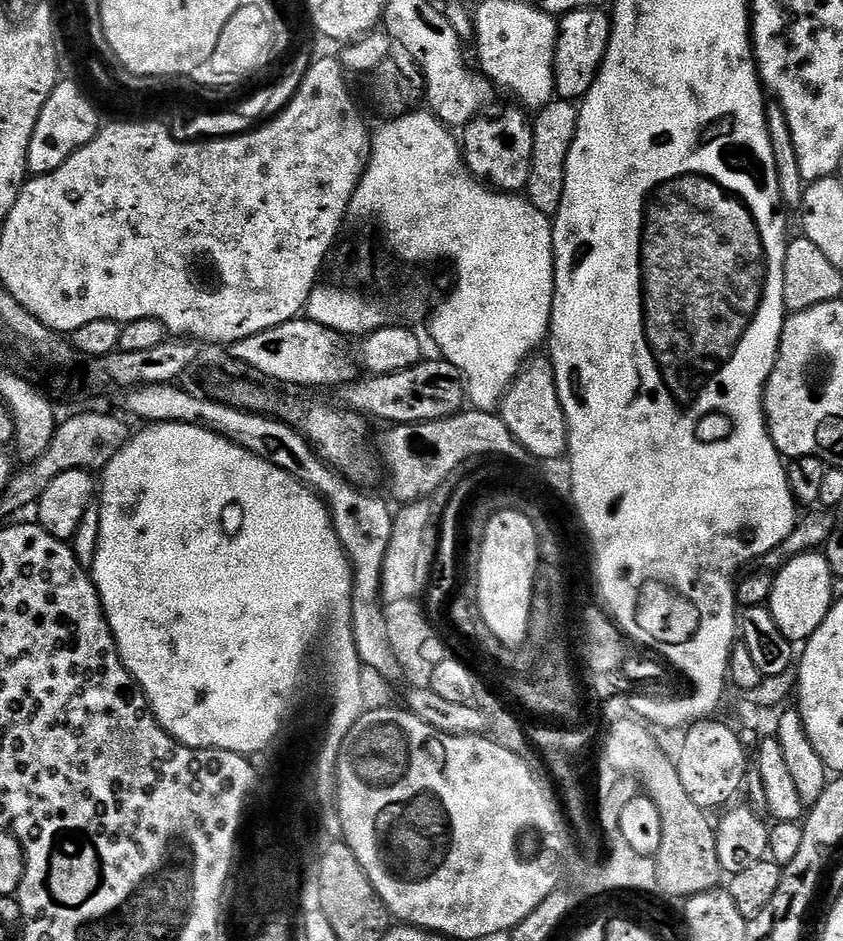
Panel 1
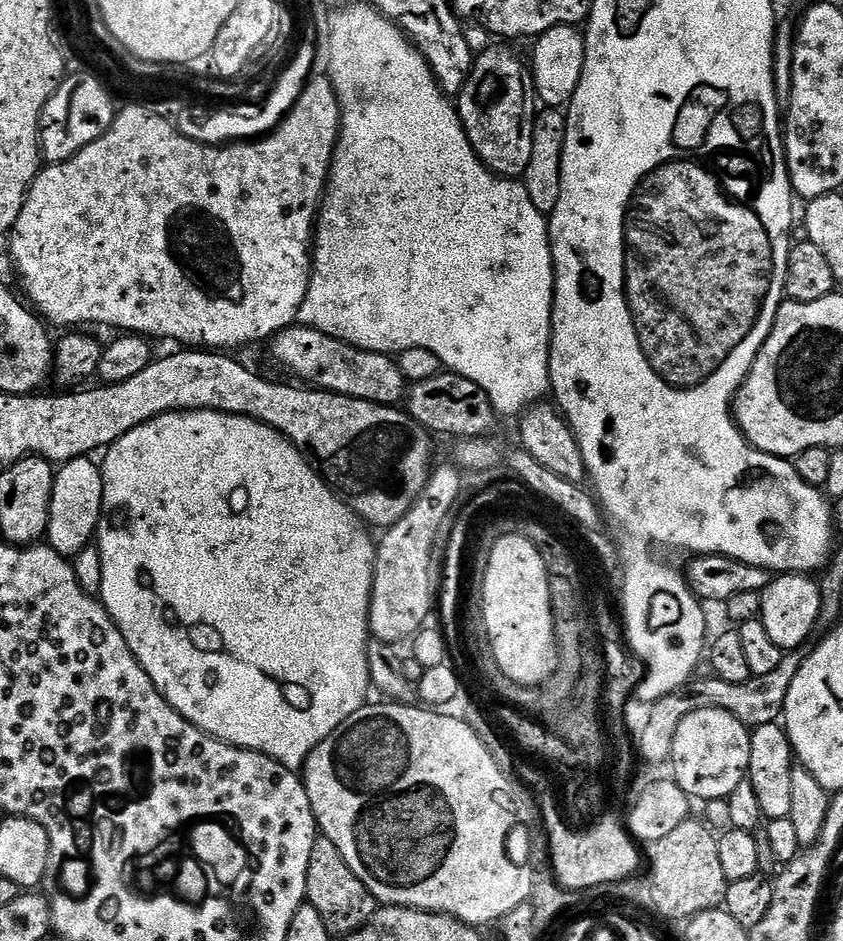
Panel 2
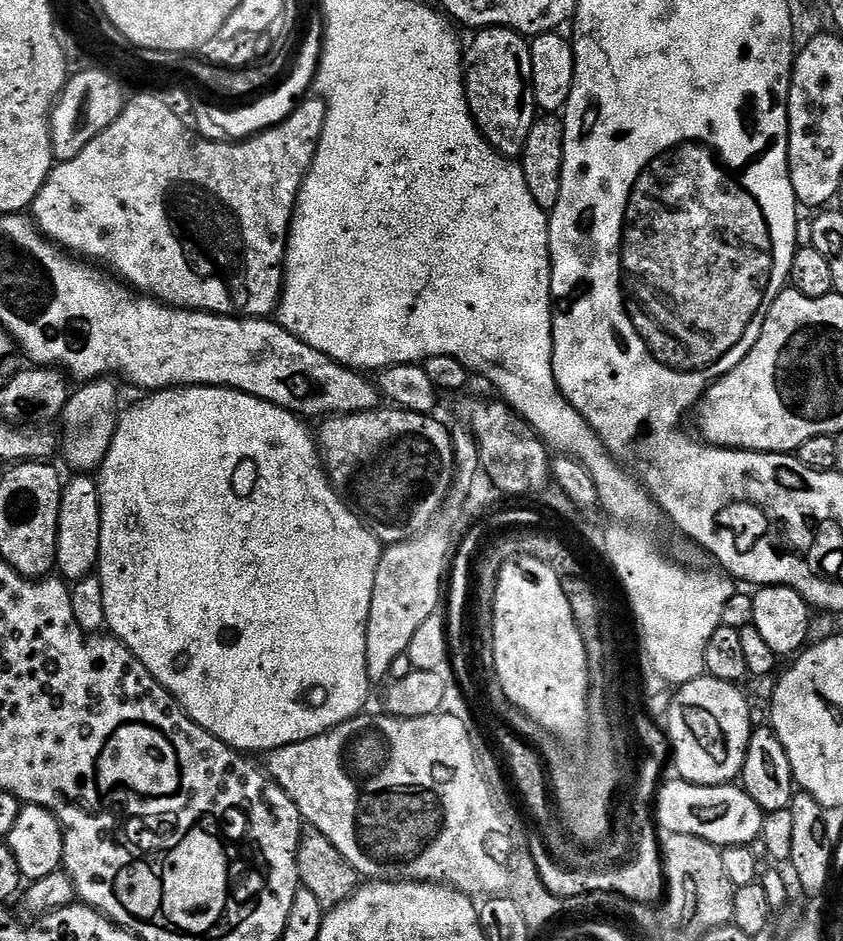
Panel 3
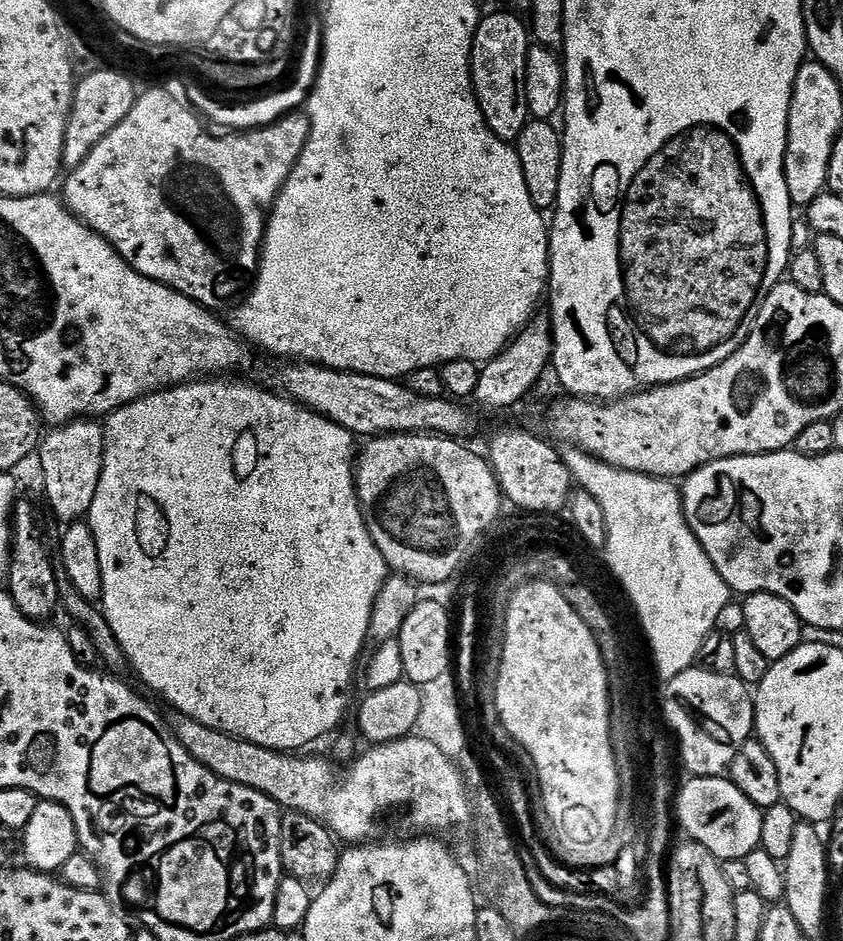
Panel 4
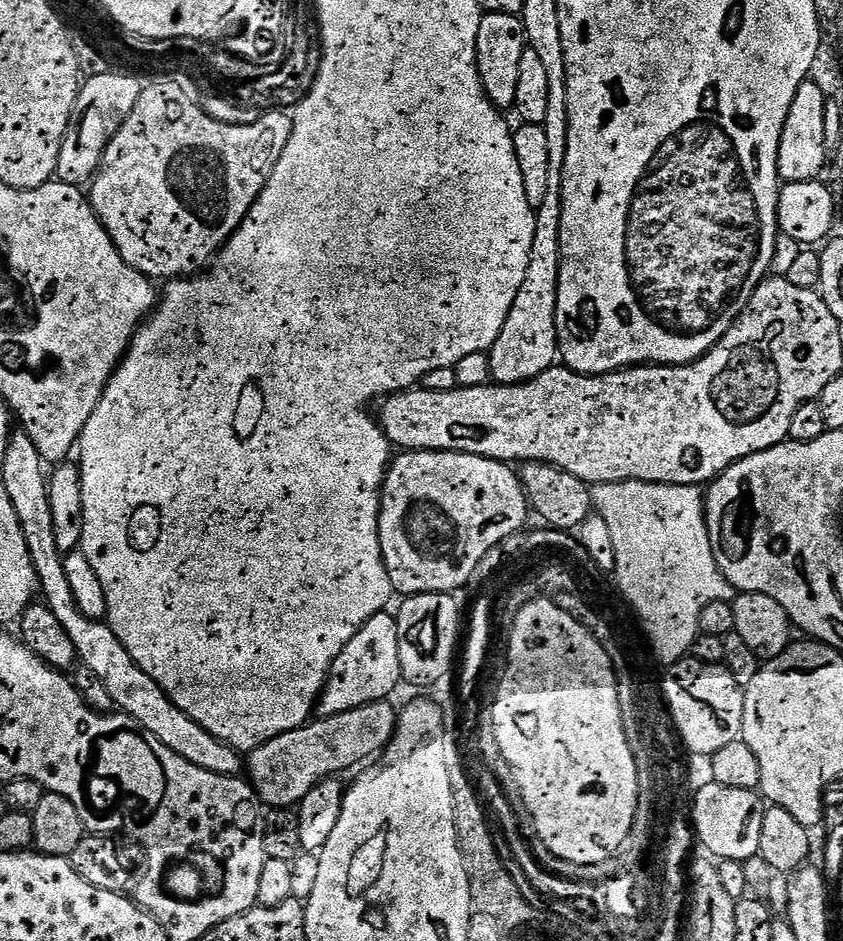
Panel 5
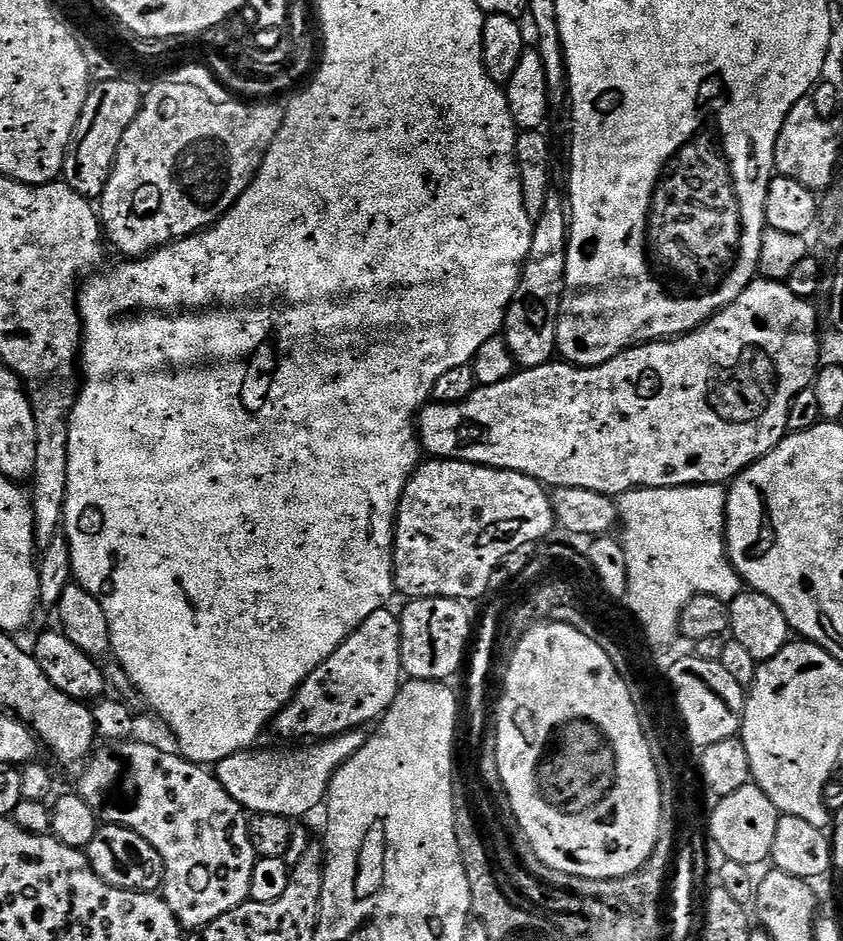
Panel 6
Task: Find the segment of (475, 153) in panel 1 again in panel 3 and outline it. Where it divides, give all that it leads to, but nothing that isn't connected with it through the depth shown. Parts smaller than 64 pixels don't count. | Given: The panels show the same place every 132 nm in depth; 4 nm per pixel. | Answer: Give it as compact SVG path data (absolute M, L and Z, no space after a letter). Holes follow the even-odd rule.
M482 28L475 33L472 45L467 45L464 57L464 89L470 106L470 114L478 130L494 146L496 152L509 158L524 155L526 138L530 138L530 126L534 126L538 109L532 93L532 71L530 70L530 43L519 32L509 28Z

